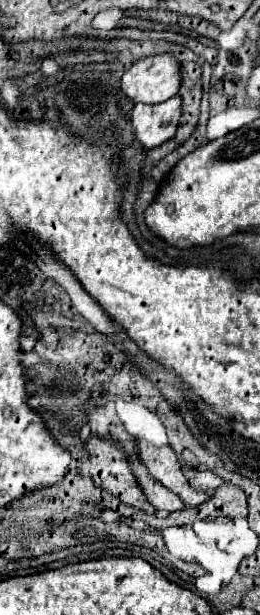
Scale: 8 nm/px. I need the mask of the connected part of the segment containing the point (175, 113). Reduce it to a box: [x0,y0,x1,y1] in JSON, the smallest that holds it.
[131,95,181,149]

